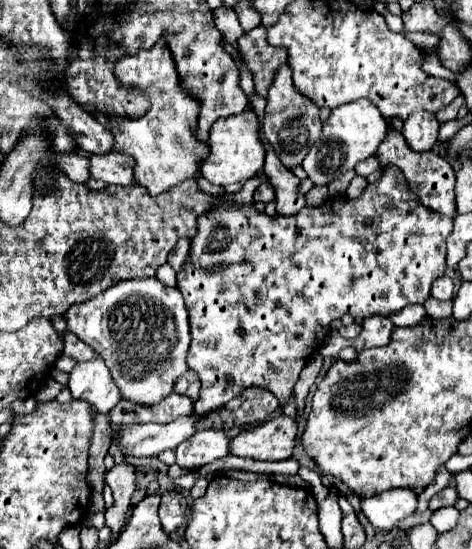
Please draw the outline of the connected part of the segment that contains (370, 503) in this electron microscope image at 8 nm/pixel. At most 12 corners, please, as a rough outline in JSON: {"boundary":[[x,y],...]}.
{"boundary":[[408,488],[384,490],[362,500],[374,528],[392,530],[416,512]]}

